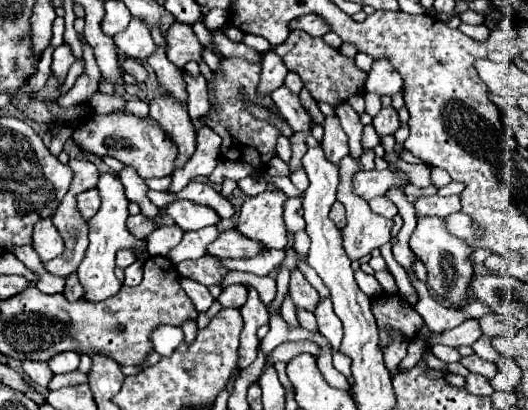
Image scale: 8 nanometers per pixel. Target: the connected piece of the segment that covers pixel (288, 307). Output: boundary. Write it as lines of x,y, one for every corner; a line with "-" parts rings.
289,294
285,296
281,306
282,306
281,313
282,313
283,319
288,323
288,325
290,325
290,327
292,328
298,327
299,323
296,317
296,309
294,307
295,305
291,297
289,296

